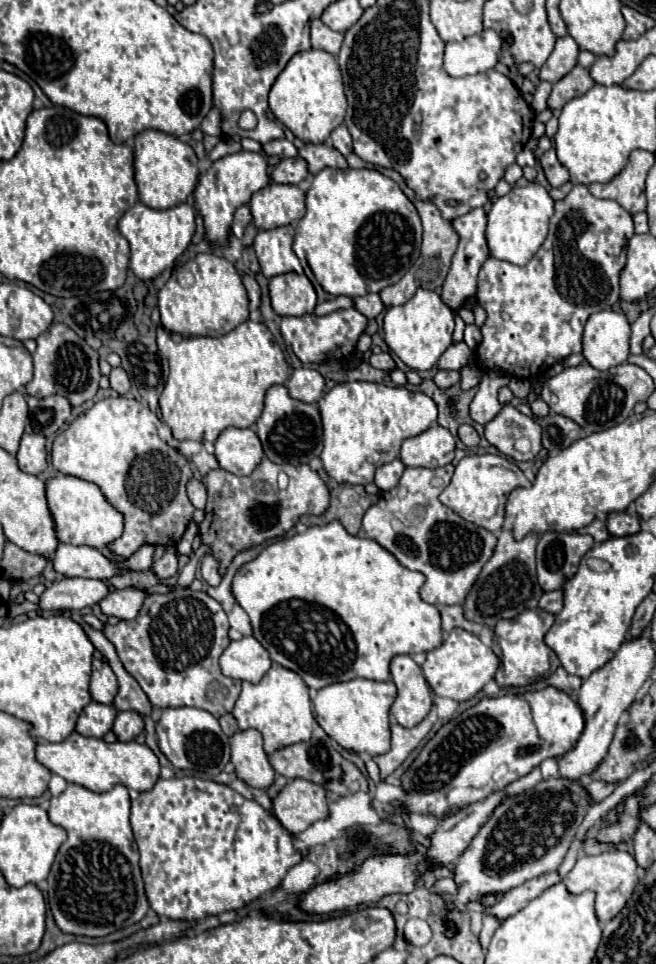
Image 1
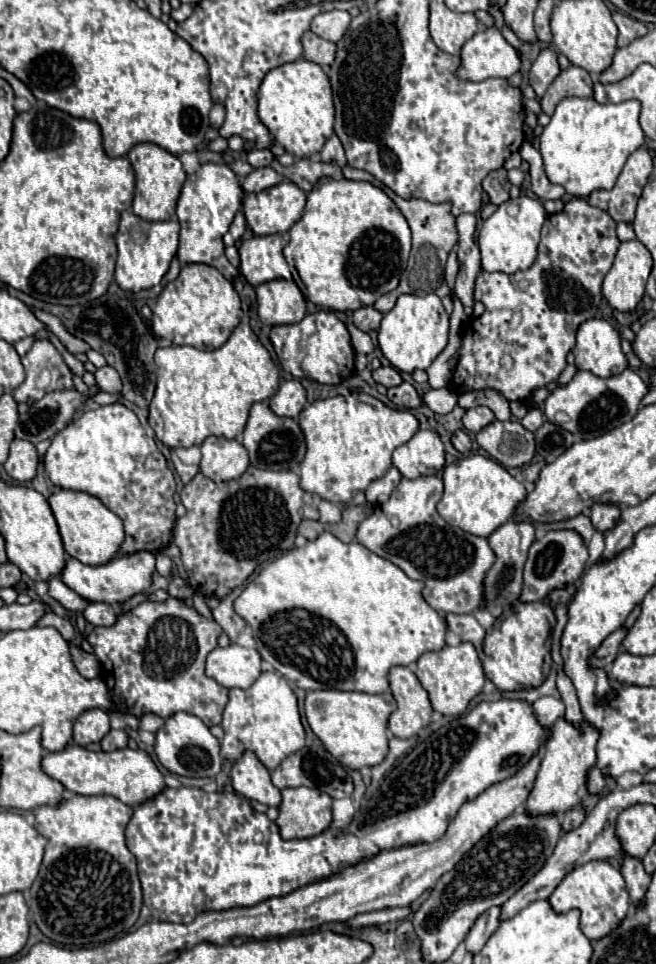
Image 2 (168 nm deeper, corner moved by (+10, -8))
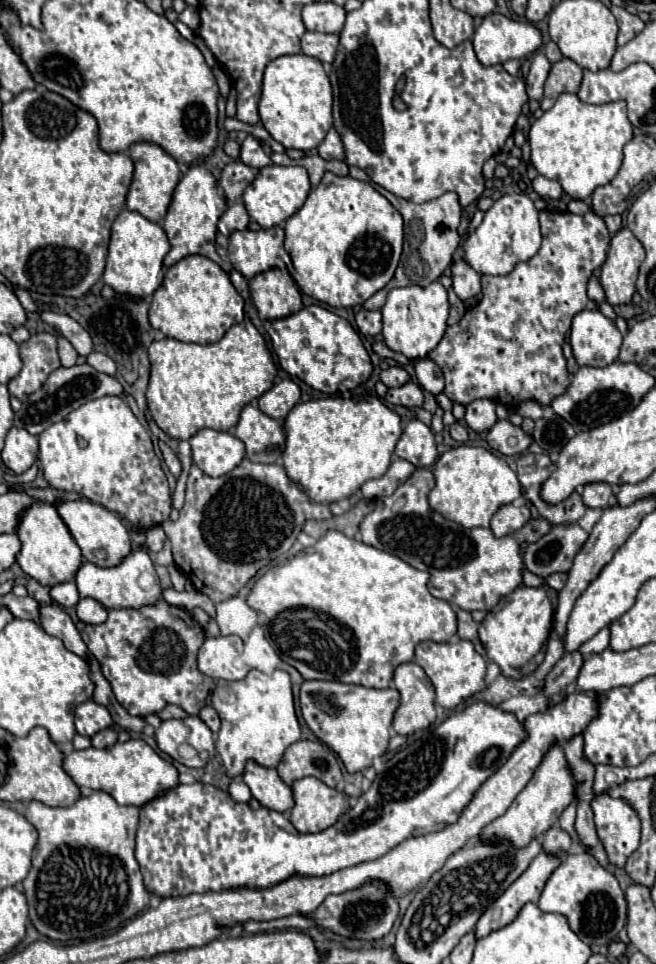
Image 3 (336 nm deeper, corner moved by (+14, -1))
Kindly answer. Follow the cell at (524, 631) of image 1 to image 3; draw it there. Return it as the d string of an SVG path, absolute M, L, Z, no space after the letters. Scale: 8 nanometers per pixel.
M520 584L510 596L506 596L500 606L490 610L478 628L480 642L488 654L488 660L496 662L508 678L522 678L534 672L534 656L540 652L552 628L552 602L548 598L546 586L524 586Z

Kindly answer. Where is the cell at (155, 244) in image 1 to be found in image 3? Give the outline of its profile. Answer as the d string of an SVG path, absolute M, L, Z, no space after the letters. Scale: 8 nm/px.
M124 208L114 220L110 230L108 260L106 260L106 270L102 274L102 280L118 294L130 294L140 298L148 296L162 284L162 278L164 278L162 260L168 250L170 250L170 244L160 224L150 222L142 214Z

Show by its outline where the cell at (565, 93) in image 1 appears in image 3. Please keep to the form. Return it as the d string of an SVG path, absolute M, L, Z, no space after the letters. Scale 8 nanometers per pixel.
M562 58L560 62L556 62L548 74L548 80L544 84L544 98L540 108L542 110L550 110L556 102L556 98L564 92L578 92L582 82L582 68L570 60L570 58Z

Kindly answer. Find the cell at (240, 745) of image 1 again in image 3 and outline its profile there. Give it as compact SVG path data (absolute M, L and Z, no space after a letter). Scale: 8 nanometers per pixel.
M248 762L244 770L244 782L248 784L252 796L270 810L288 812L294 808L292 788L282 782L274 768L258 766L256 762Z

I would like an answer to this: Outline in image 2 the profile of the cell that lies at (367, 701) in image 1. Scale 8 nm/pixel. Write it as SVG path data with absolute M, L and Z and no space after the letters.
M308 691L304 713L312 731L320 737L324 747L348 769L374 767L384 761L388 753L388 717L396 709L396 701L390 691L370 695L358 691Z

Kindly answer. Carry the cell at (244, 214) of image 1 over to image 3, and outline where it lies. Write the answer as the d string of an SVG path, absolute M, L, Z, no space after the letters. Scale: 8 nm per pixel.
M234 202L220 216L217 229L220 233L229 237L236 230L246 230L248 228L248 222L250 222L250 216L248 216L248 212L244 208L244 202Z

